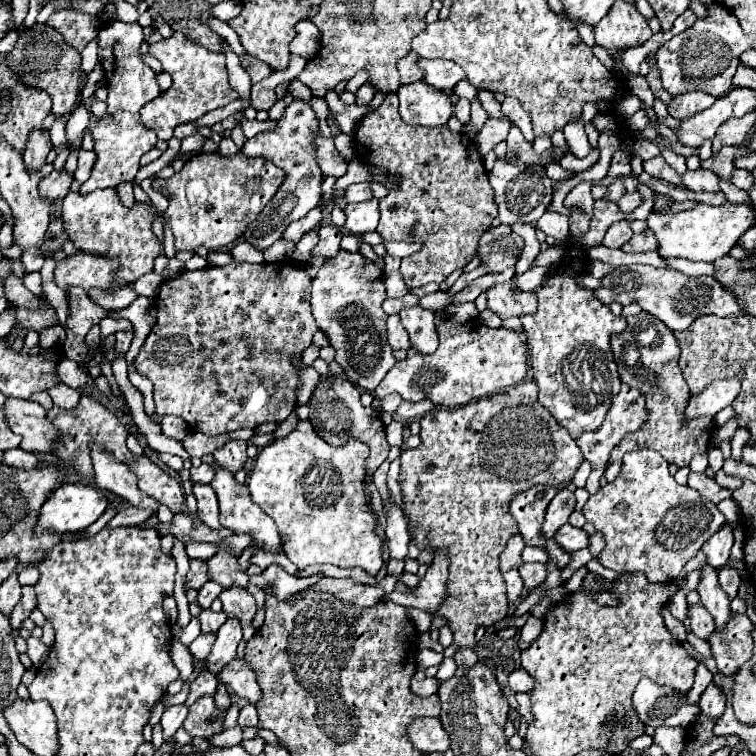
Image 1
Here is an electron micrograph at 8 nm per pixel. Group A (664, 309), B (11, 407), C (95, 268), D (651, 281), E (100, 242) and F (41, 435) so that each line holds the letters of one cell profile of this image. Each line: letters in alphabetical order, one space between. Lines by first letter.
A D
B F
C
E

